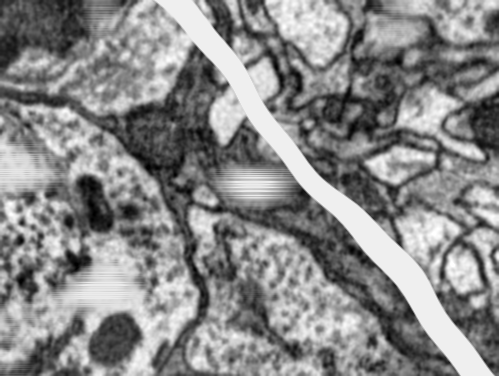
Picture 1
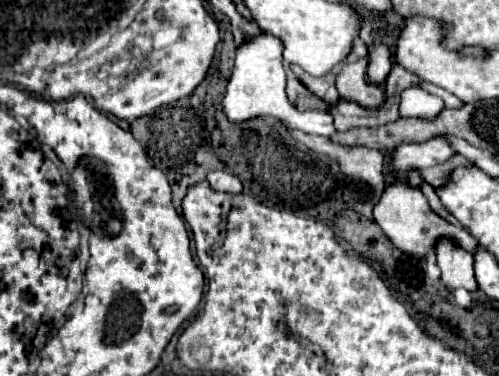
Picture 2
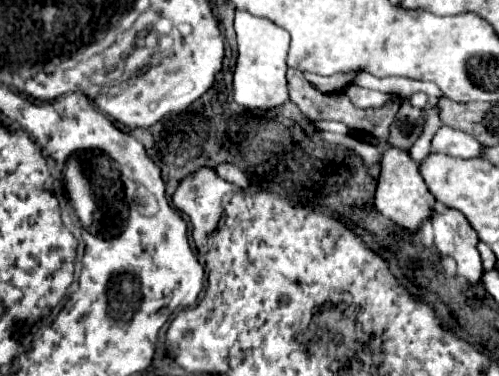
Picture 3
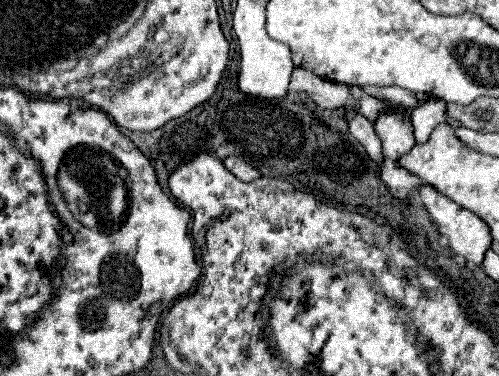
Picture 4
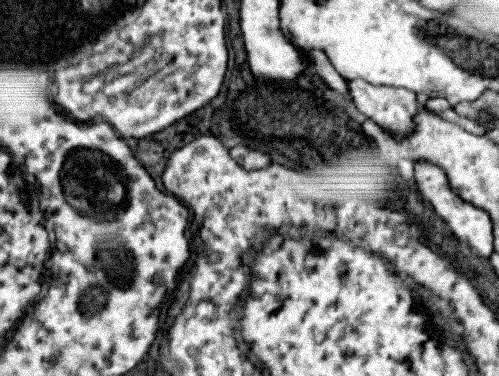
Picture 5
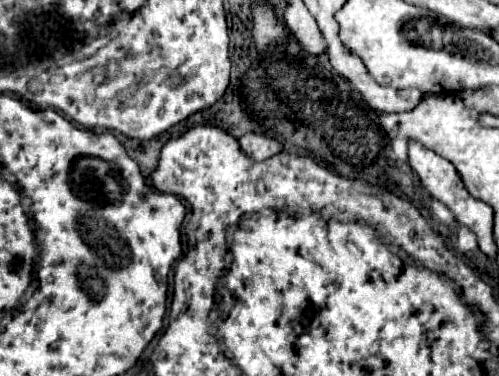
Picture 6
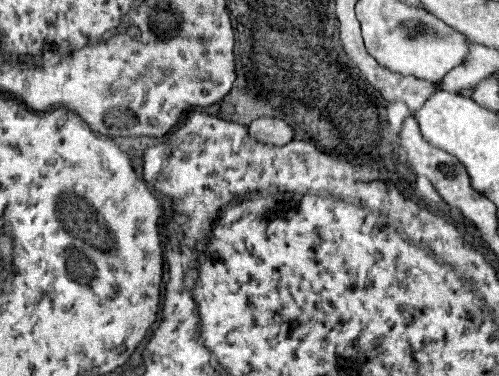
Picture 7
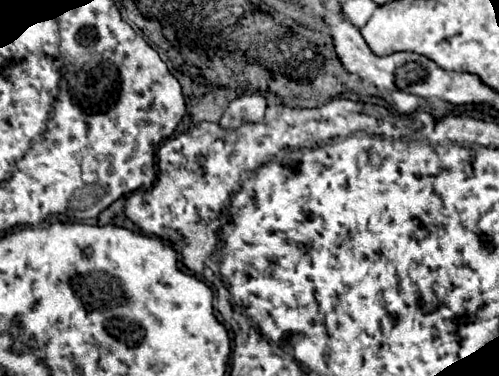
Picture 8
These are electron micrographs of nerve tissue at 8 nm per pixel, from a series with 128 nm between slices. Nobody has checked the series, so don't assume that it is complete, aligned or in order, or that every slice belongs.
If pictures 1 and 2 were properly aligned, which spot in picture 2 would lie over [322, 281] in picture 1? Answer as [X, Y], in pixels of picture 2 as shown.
[330, 274]

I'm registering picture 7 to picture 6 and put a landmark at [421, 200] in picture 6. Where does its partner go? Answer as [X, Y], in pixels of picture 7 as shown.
[421, 200]

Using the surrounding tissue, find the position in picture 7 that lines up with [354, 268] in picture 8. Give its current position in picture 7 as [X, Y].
[301, 309]

